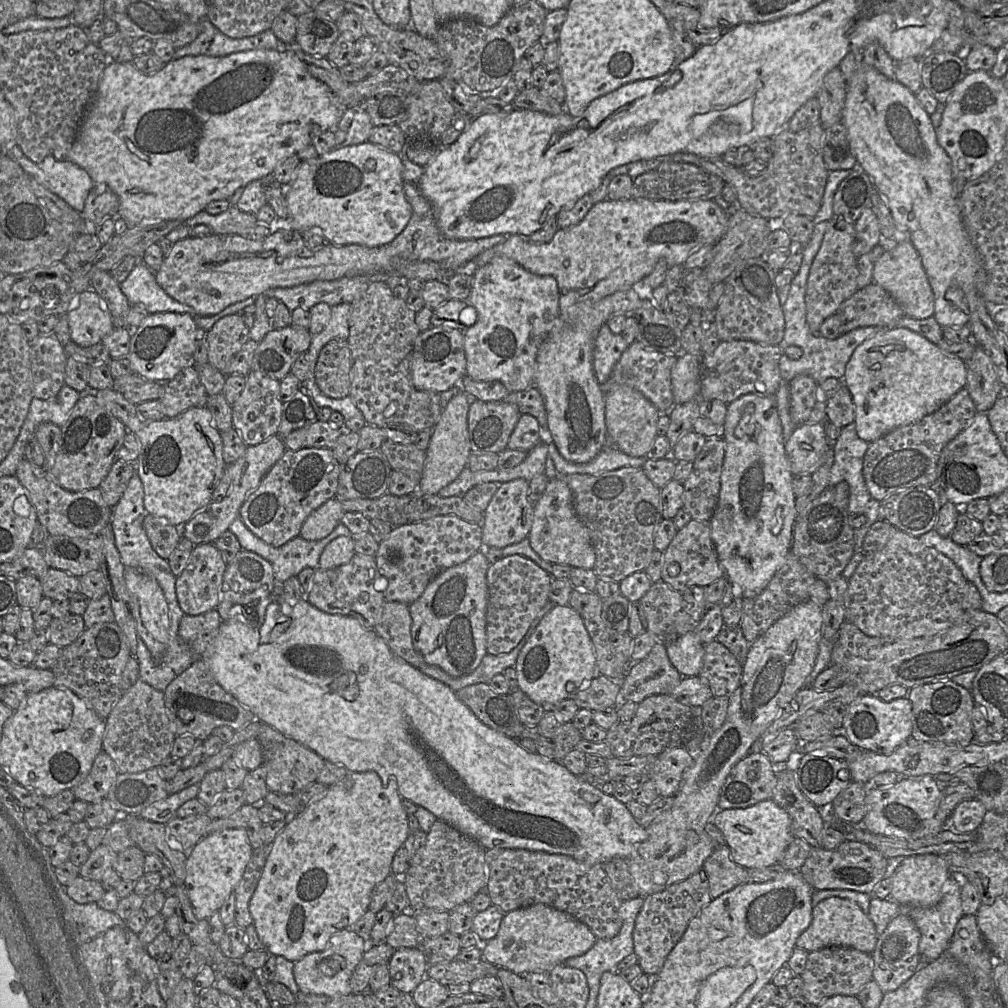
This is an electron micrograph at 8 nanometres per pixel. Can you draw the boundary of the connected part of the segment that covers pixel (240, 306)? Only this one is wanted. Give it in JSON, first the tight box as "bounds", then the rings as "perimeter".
{"bounds":[120,259,255,331],"perimeter":[[[141,259],[138,260],[127,278],[120,283],[120,289],[131,305],[141,304],[149,314],[159,312],[188,313],[199,329],[208,331],[222,317],[240,313],[245,307],[254,304],[255,297],[234,303],[218,314],[202,316],[186,305],[170,297],[155,279],[155,272]]]}

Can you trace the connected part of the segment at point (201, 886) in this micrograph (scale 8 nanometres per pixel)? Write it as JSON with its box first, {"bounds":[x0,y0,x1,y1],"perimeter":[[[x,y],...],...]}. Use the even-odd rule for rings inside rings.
{"bounds":[185,829,253,920],"perimeter":[[[243,829],[208,834],[192,848],[186,862],[185,886],[197,919],[208,920],[220,910],[242,879],[252,853],[253,848]]]}

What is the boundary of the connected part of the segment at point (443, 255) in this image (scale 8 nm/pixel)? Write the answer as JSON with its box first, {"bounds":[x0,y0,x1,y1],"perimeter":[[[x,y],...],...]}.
{"bounds":[386,155,506,271],"perimeter":[[[402,155],[403,188],[412,207],[412,216],[404,230],[386,246],[386,254],[406,261],[433,261],[447,271],[464,271],[464,266],[485,250],[505,241],[506,236],[497,234],[484,238],[456,240],[446,237],[439,229],[433,207],[420,190],[419,182],[425,168]]]}

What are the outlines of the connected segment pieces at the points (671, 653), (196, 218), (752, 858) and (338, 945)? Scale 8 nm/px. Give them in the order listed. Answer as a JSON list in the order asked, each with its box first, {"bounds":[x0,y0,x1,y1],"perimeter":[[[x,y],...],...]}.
[{"bounds":[666,631,703,677],"perimeter":[[[690,631],[674,642],[666,644],[668,658],[682,677],[699,675],[703,656],[703,645],[695,631]]]},{"bounds":[184,187,257,239],"perimeter":[[[245,187],[238,188],[232,196],[227,199],[231,206],[218,215],[210,215],[206,211],[200,211],[184,223],[192,228],[203,224],[208,226],[216,235],[240,235],[251,239],[251,234],[257,224],[255,215],[239,210],[235,205],[239,201]]]},{"bounds":[709,799,794,869],"perimeter":[[[773,799],[760,801],[747,808],[721,810],[709,821],[722,832],[733,861],[746,869],[778,864],[794,837],[790,816]]]},{"bounds":[293,930,368,997],"perimeter":[[[342,930],[334,934],[324,951],[309,953],[295,962],[293,974],[299,989],[303,993],[329,997],[351,994],[351,976],[367,947],[368,942],[352,930]]]}]

